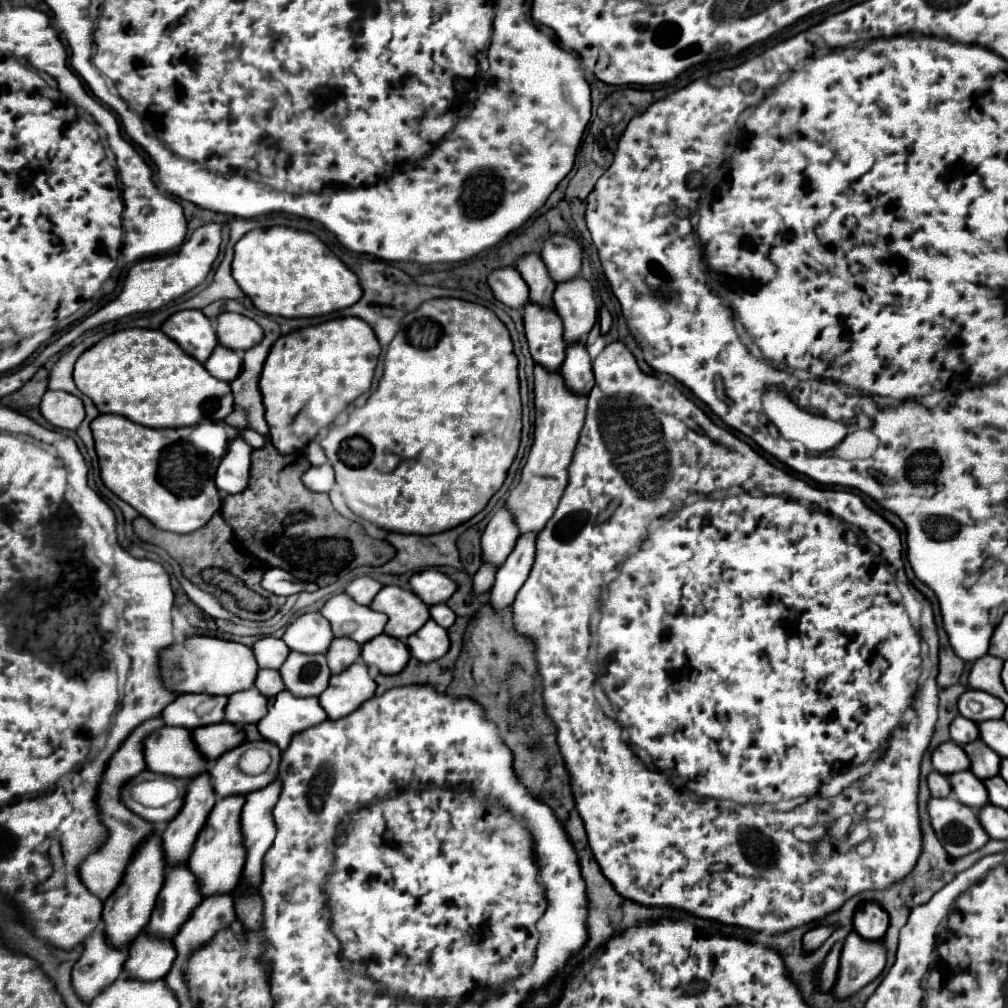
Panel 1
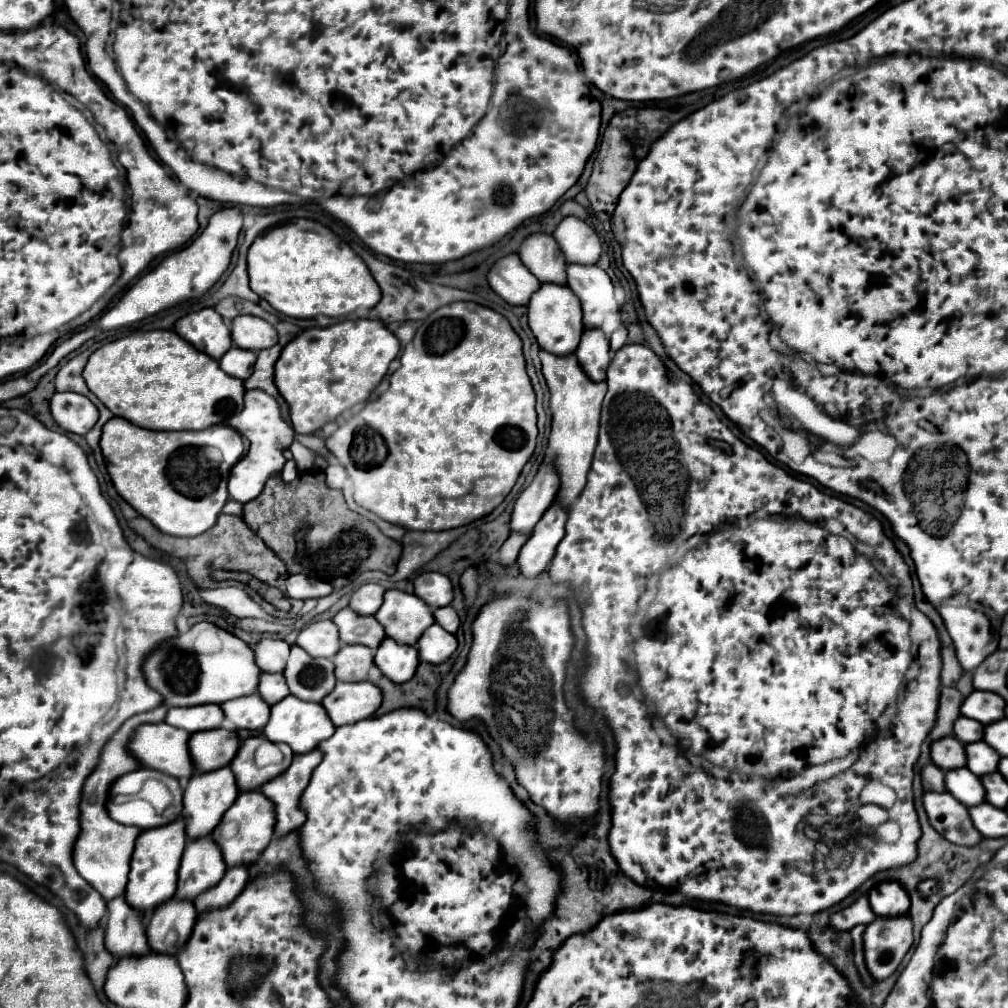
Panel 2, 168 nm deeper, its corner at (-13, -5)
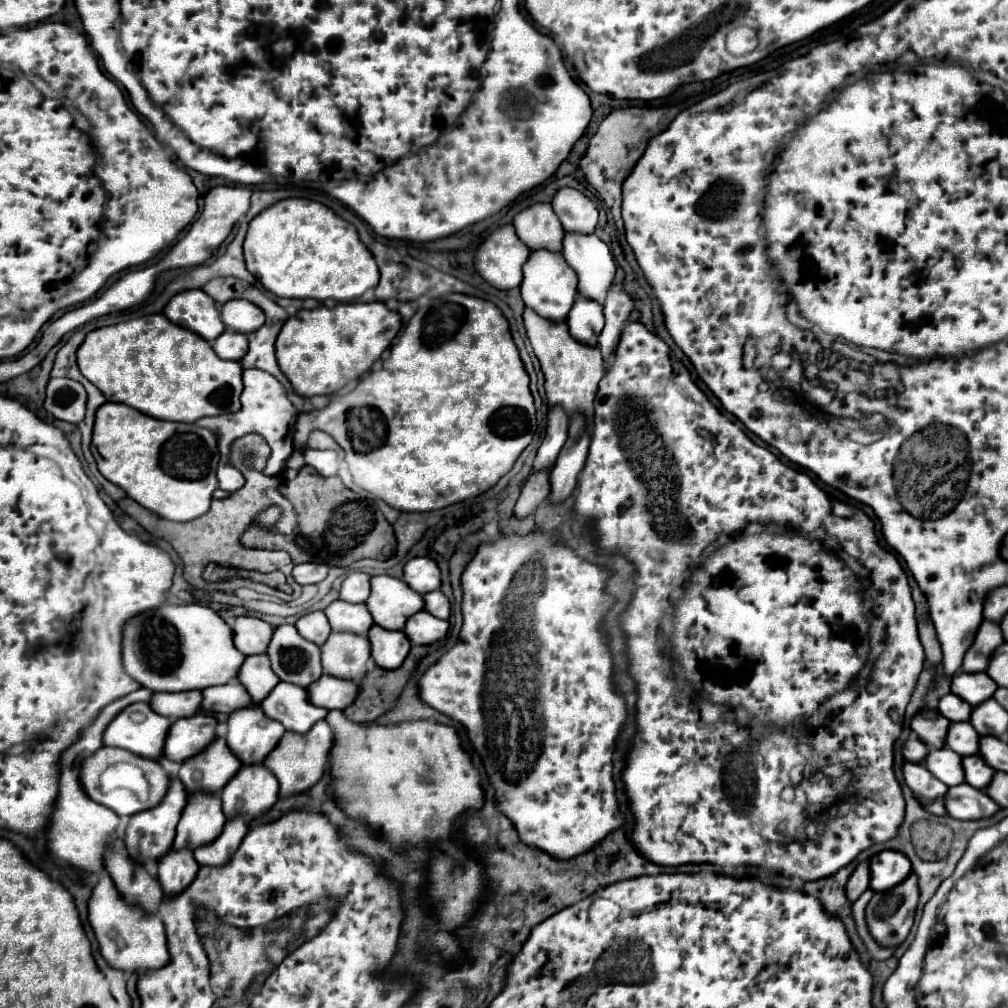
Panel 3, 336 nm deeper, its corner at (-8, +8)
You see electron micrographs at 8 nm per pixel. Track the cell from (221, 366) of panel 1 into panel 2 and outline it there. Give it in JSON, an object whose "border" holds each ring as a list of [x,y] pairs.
{"border":[[[231,347],[221,359],[219,365],[221,369],[237,379],[247,379],[251,375],[251,367],[255,365],[257,353],[255,351],[247,351],[247,349],[239,349],[239,347]]]}

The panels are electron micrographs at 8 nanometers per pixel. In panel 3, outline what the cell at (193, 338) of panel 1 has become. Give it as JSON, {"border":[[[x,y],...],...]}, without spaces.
{"border":[[[184,290],[170,298],[164,308],[170,322],[200,334],[206,340],[218,338],[224,332],[224,322],[216,310],[216,302],[204,290]]]}

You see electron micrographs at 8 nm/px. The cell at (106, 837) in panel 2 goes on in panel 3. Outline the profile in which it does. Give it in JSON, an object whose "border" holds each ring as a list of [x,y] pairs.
{"border":[[[138,688],[114,702],[110,702],[108,706],[104,706],[98,716],[92,720],[92,724],[88,728],[84,728],[84,732],[80,734],[80,738],[68,748],[64,750],[62,758],[60,758],[60,774],[58,774],[58,798],[54,802],[54,812],[50,816],[50,824],[44,832],[44,838],[46,838],[46,844],[50,848],[50,852],[58,858],[64,858],[68,860],[72,866],[78,866],[78,868],[84,868],[92,874],[100,874],[102,870],[102,854],[106,850],[106,842],[112,842],[114,838],[114,828],[118,826],[118,816],[108,810],[106,806],[102,804],[96,804],[94,800],[90,800],[80,782],[78,782],[78,774],[80,774],[80,762],[84,758],[88,758],[96,748],[102,746],[102,734],[106,730],[106,726],[112,722],[112,718],[126,706],[134,704],[134,702],[150,702],[150,696],[152,692],[146,690],[146,688]]]}

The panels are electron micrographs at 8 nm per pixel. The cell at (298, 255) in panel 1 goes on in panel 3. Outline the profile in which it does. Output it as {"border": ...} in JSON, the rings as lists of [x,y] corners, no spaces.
{"border":[[[286,198],[262,210],[250,222],[244,240],[244,258],[250,274],[280,298],[316,298],[320,302],[334,298],[338,302],[348,302],[360,298],[368,288],[374,288],[380,278],[374,256],[360,242],[356,228],[336,216],[328,206],[308,198]]]}

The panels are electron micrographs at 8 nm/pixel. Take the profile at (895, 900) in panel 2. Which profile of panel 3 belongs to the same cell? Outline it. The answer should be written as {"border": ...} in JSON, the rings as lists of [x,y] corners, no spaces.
{"border":[[[882,850],[880,854],[872,856],[870,870],[872,870],[870,888],[880,892],[902,882],[910,874],[912,866],[910,866],[910,860],[902,852]]]}

